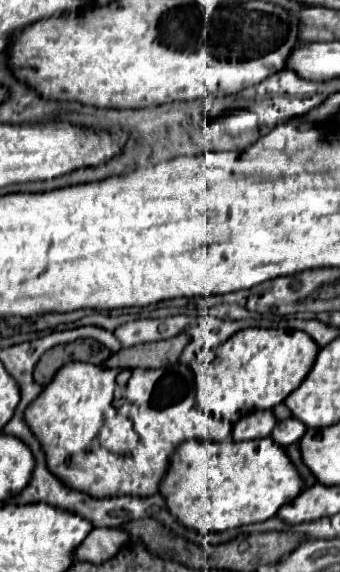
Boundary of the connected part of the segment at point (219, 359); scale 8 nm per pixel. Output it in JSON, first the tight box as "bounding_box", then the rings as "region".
{"bounding_box":[194,329,318,423],"region":[[[242,329],[218,347],[204,347],[194,363],[196,399],[204,413],[236,423],[254,411],[280,405],[308,375],[314,365],[318,345],[304,331],[292,329]]]}

